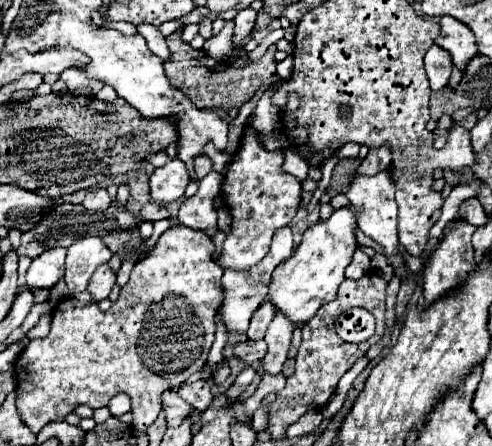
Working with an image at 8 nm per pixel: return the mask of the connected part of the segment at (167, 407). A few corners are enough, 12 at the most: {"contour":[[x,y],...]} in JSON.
{"contour":[[174,390],[162,396],[166,424],[176,428],[192,410]]}

